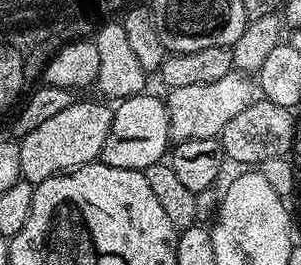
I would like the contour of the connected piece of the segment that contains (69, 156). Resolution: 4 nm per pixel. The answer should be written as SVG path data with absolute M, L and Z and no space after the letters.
M76 100L69 108L57 112L49 120L45 120L33 132L29 132L19 142L21 152L22 181L32 184L44 182L46 178L54 178L56 174L66 174L96 161L105 148L105 136L109 136L112 107L106 101L83 102Z

